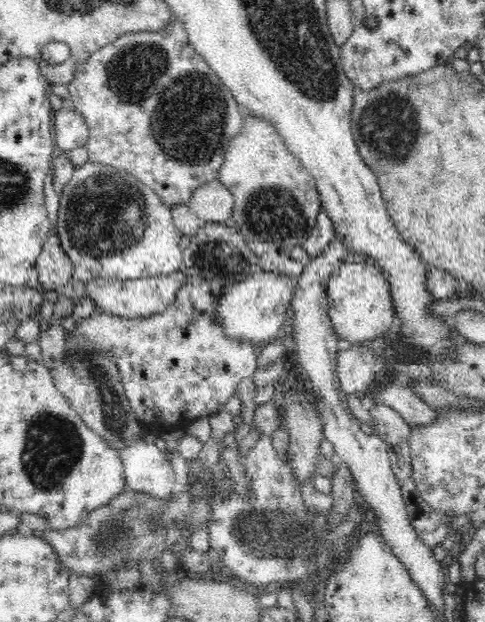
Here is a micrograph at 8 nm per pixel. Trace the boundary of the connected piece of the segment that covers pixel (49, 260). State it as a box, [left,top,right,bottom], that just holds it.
[37,230,72,294]

